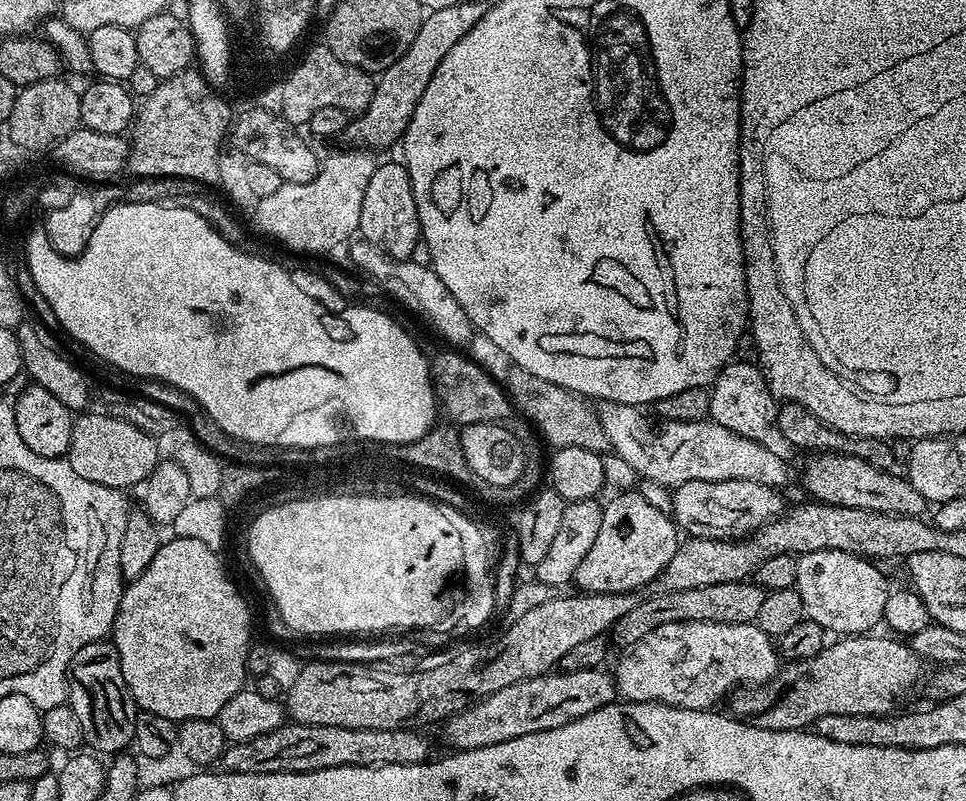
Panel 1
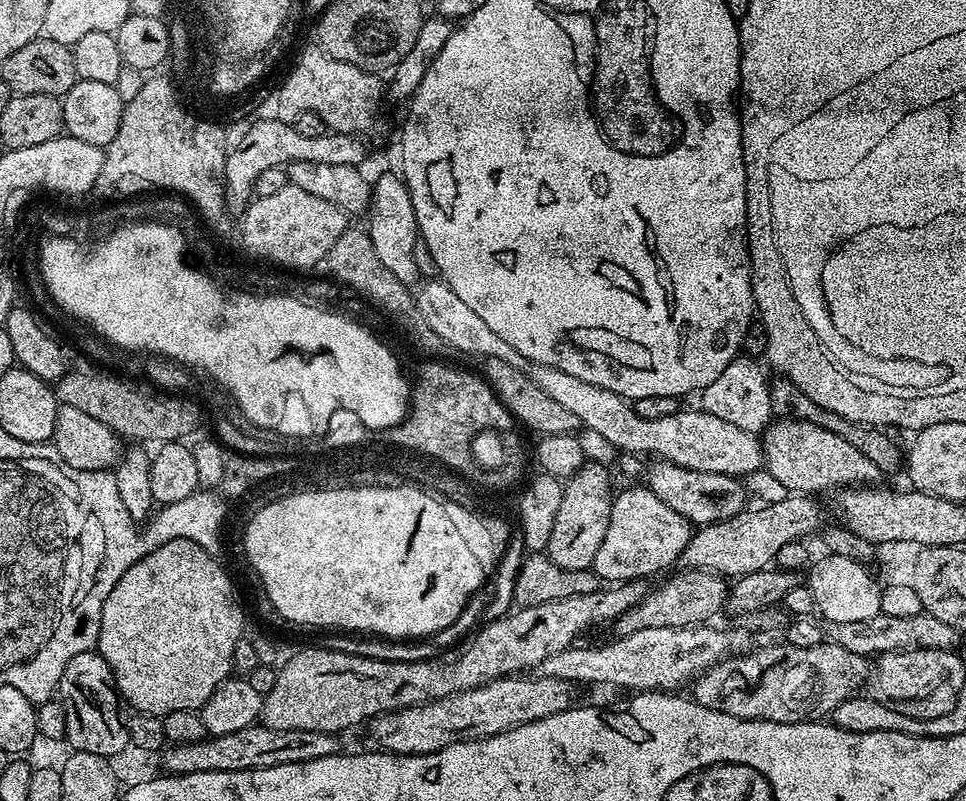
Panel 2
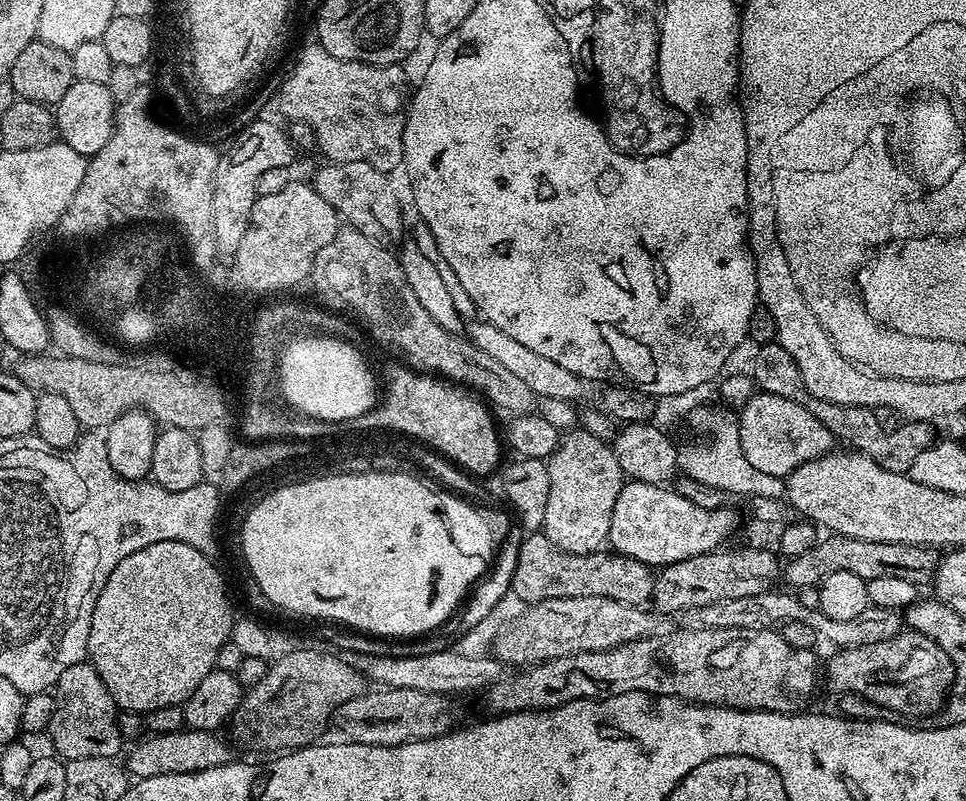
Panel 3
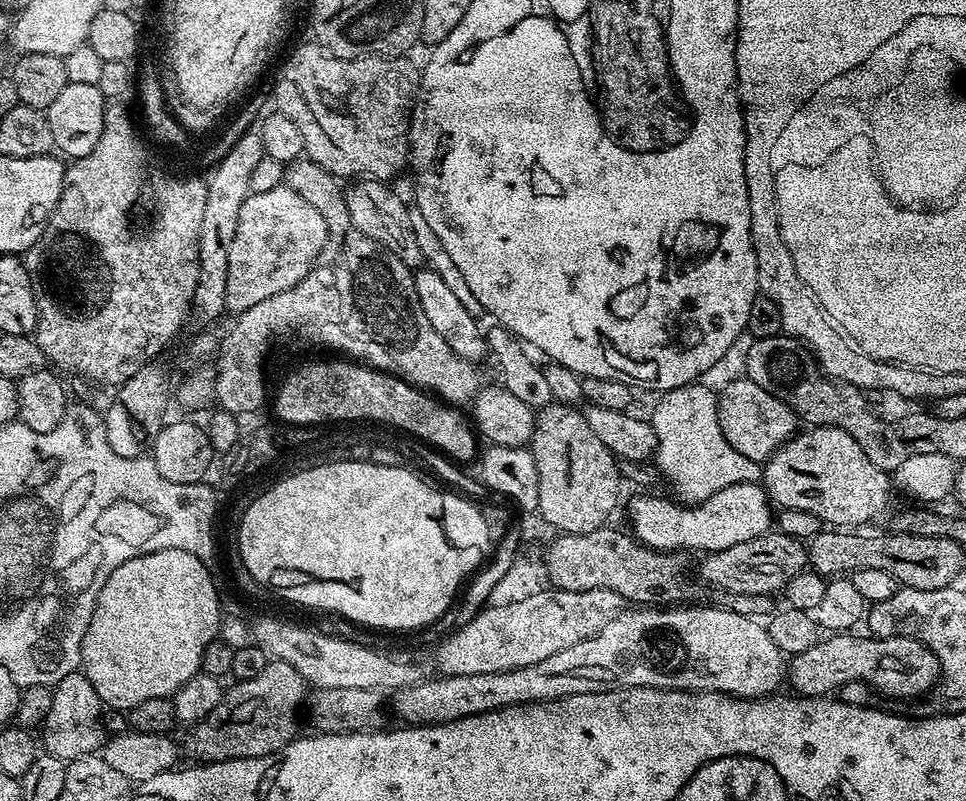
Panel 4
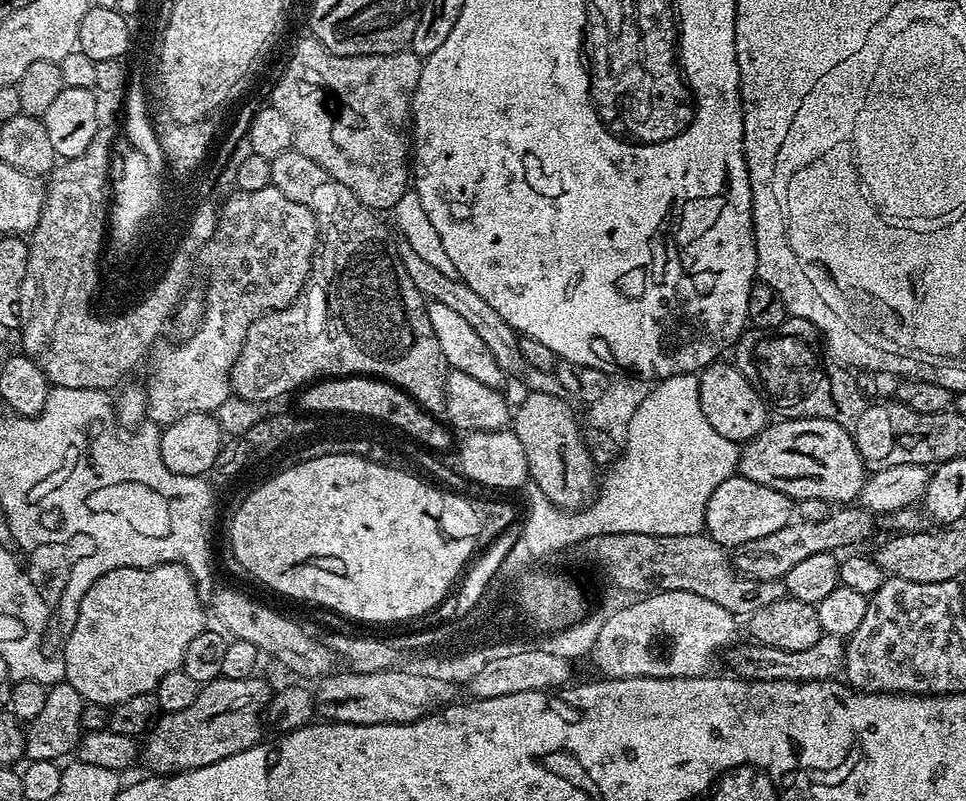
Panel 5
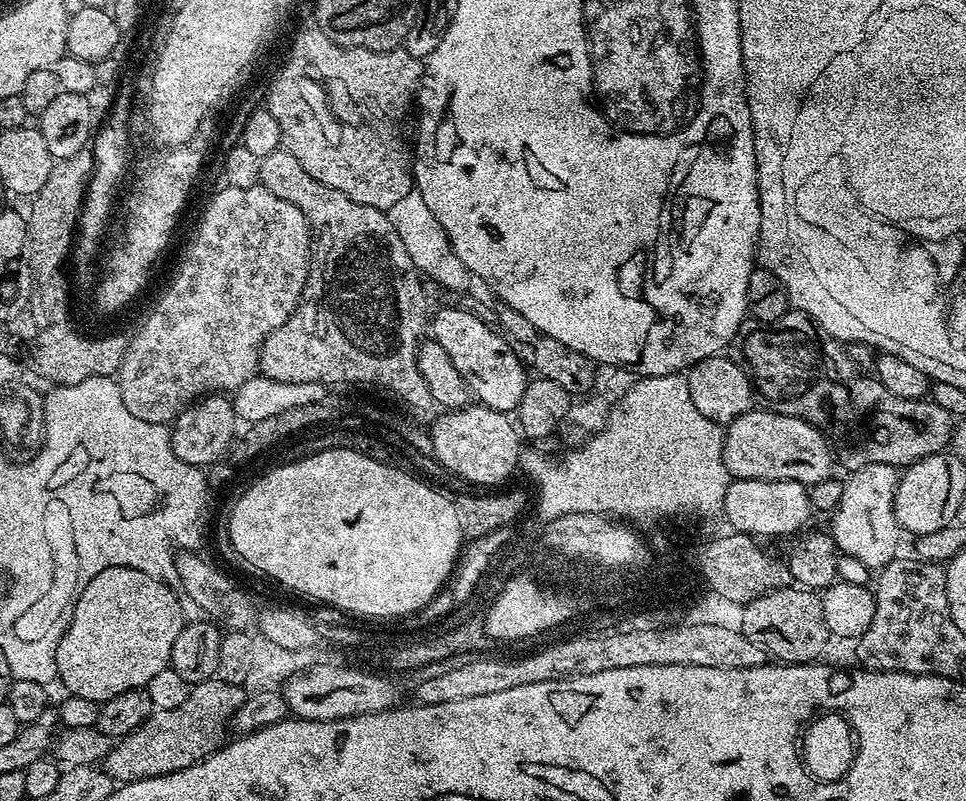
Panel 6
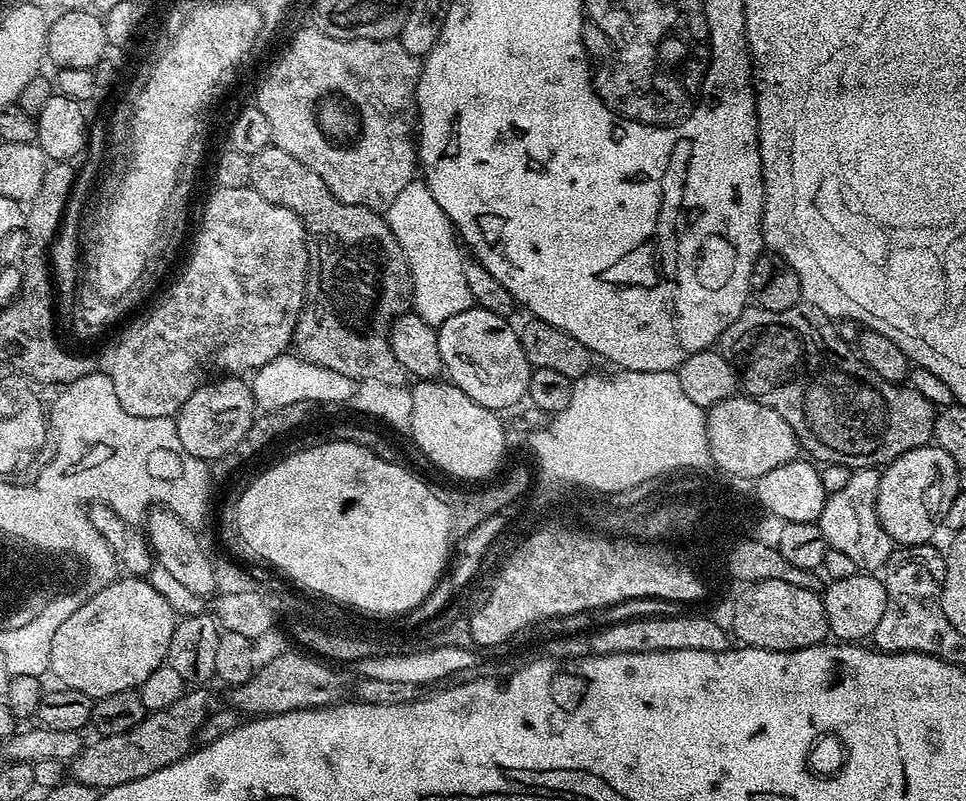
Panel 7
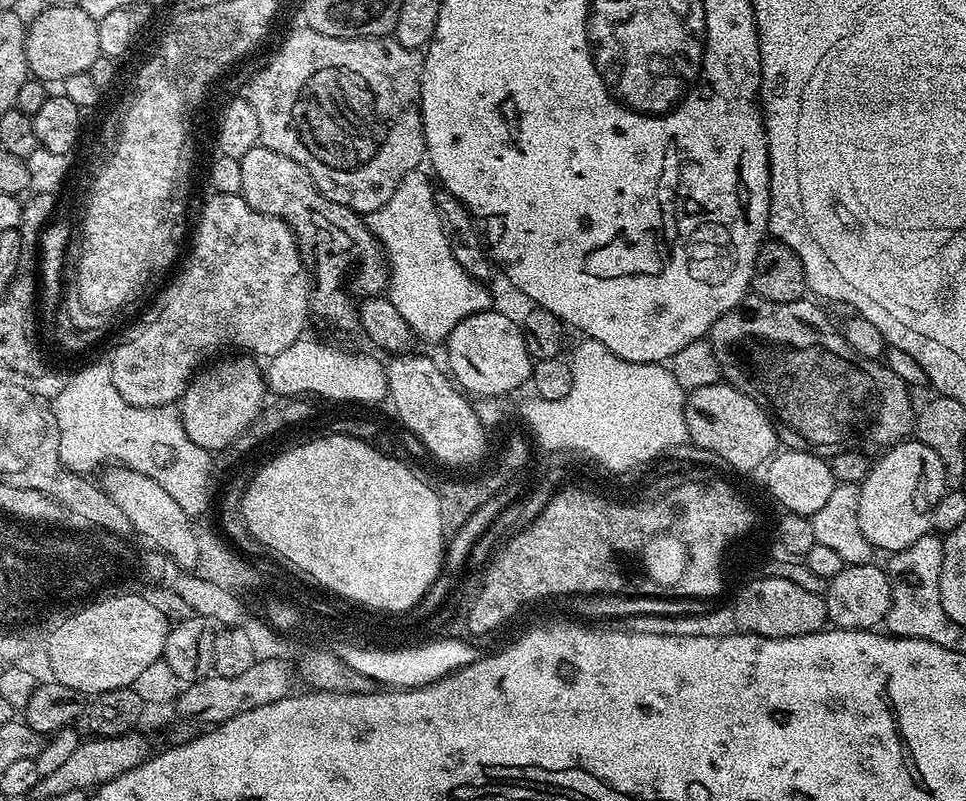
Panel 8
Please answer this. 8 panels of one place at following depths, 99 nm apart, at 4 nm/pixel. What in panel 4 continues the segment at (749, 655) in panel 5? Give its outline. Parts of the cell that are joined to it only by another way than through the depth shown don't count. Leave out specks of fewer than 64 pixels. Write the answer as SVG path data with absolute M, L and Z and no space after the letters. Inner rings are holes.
M832 634L827 638L821 638L816 641L814 646L810 646L810 650L802 650L799 654L791 657L786 664L786 684L793 693L801 696L828 696L835 693L842 686L846 686L846 682L854 682L855 680L861 680L868 684L869 689L881 692L884 696L893 696L896 700L912 700L915 696L919 698L927 697L928 693L932 691L932 687L936 685L936 681L940 678L940 663L935 654L930 651L920 640L915 640L909 636L891 636L890 638L873 638L871 635L863 634L864 636L856 636L857 634Z

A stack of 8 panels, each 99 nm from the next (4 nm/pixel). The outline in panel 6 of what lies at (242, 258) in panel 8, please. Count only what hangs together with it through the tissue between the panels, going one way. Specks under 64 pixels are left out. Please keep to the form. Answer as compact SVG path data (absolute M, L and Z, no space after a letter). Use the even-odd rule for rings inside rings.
M227 186L221 188L221 192L216 192L209 198L208 205L205 206L204 213L200 216L196 237L193 238L192 245L185 250L176 277L169 282L168 289L157 298L152 313L145 318L144 325L136 332L136 337L129 344L126 344L120 357L118 383L122 402L126 402L126 410L130 410L130 414L134 414L134 418L142 418L142 422L154 422L168 426L189 404L194 404L209 394L235 393L236 389L242 386L242 382L257 375L260 348L263 347L264 340L274 330L278 330L278 326L282 326L282 322L286 322L292 317L292 312L298 307L300 298L304 295L304 287L308 281L308 265L312 262L314 245L312 243L312 229L309 228L302 210L298 210L298 206L278 198L278 194L270 194L270 190L259 186L246 190Z

